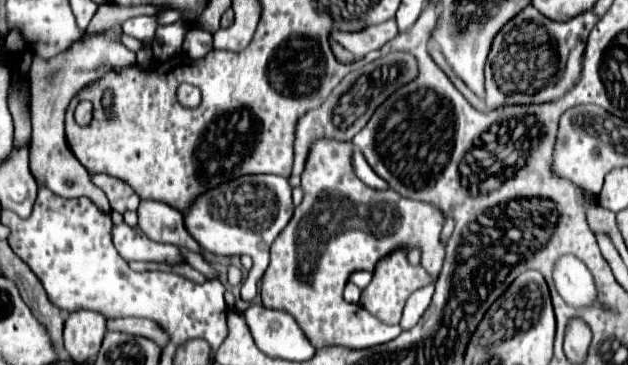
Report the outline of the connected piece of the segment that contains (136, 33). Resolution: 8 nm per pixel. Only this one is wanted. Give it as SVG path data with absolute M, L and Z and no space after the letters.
M148 18L148 20L130 20L130 22L122 24L124 34L134 36L138 40L152 40L156 28L158 28L158 24L152 18Z

